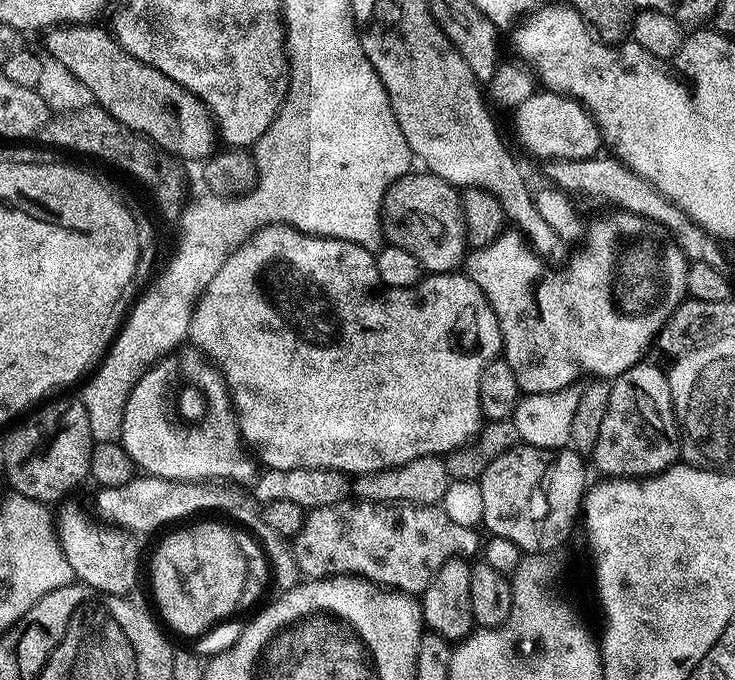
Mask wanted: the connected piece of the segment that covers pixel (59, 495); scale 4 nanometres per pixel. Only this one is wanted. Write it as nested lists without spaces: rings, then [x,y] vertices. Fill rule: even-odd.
[[[55,400],[48,402],[53,404],[45,403],[39,409],[41,412],[21,428],[13,427],[4,444],[4,472],[12,483],[11,491],[47,505],[51,505],[52,500],[63,501],[67,492],[74,491],[84,479],[89,479],[88,467],[94,443],[90,418],[81,400]]]

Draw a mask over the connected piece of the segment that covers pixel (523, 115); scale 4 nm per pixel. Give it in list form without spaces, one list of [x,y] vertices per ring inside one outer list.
[[[537,90],[514,109],[512,124],[520,144],[540,162],[553,160],[590,160],[601,151],[600,127],[591,112],[574,98],[560,92]]]

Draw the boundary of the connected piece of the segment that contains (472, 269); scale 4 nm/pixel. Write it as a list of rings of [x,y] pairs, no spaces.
[[[619,210],[611,213],[604,220],[604,224],[596,224],[592,229],[590,227],[586,232],[586,241],[588,245],[573,258],[569,259],[568,273],[565,276],[559,276],[555,272],[555,267],[549,266],[538,253],[534,252],[524,237],[515,230],[505,230],[500,236],[490,242],[485,248],[478,248],[467,253],[466,259],[462,265],[463,271],[478,287],[482,294],[490,302],[494,314],[500,323],[500,343],[502,345],[502,359],[508,363],[510,370],[518,378],[518,386],[521,393],[542,394],[543,392],[552,392],[562,390],[576,381],[583,381],[585,378],[615,378],[621,376],[627,368],[634,367],[635,364],[641,363],[644,351],[648,348],[648,343],[655,341],[660,335],[661,328],[671,316],[672,311],[680,305],[681,300],[688,296],[686,290],[686,270],[690,263],[683,250],[667,239],[659,240],[658,237],[652,236],[654,231],[653,225],[649,221],[636,216],[633,212],[621,212]]]

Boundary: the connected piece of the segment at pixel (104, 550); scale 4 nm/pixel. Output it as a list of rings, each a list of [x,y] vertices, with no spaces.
[[[67,504],[58,512],[56,534],[60,537],[66,562],[70,562],[76,580],[111,596],[131,597],[131,592],[136,588],[136,579],[140,576],[140,548],[136,545],[137,537],[122,528],[105,526],[95,519],[87,520],[80,513],[78,505]]]

